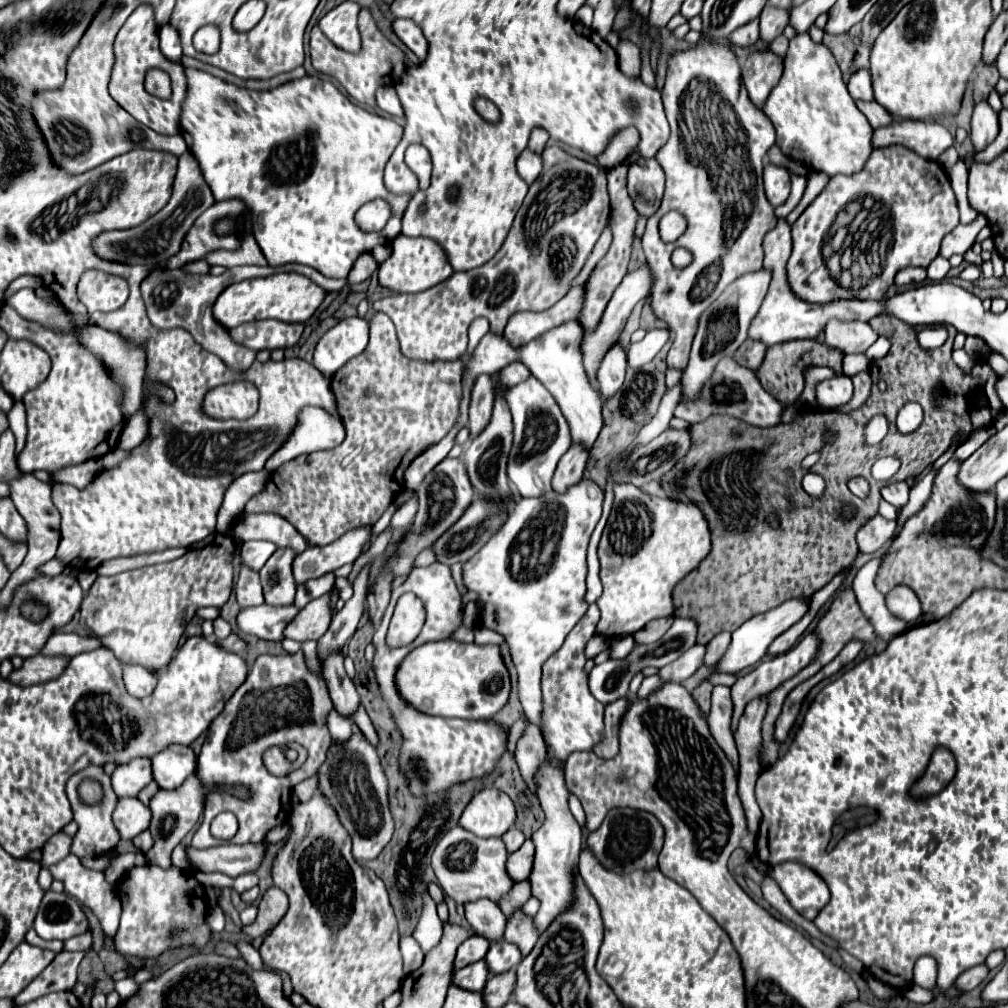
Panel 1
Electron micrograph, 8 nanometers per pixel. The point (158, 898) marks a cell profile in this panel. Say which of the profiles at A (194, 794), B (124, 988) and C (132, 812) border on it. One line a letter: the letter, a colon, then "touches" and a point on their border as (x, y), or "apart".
A: touches (158, 865)
B: apart
C: apart

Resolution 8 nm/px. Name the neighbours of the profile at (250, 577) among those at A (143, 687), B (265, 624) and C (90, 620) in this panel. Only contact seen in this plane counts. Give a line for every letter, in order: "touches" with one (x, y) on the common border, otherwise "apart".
A: apart
B: touches (253, 605)
C: touches (234, 581)

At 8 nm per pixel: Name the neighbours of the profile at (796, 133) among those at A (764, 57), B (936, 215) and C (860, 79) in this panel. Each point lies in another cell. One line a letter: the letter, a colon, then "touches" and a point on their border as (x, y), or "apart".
A: touches (776, 83)
B: touches (856, 171)
C: touches (849, 92)

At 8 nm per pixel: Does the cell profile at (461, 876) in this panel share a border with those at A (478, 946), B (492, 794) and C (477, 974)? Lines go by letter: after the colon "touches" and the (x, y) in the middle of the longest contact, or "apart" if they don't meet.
A: apart
B: touches (477, 835)
C: apart

